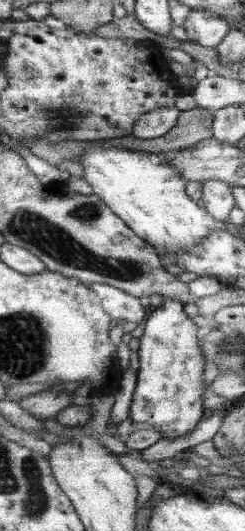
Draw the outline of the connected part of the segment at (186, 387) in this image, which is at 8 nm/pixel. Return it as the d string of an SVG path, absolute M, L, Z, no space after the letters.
M163 298L160 307L150 311L145 322L145 329L139 338L139 369L137 373L137 386L132 396L129 417L136 429L157 429L161 431L164 440L176 440L188 436L193 429L199 427L204 419L205 391L210 388L204 381L207 359L202 351L200 328L194 323L194 318L188 317L184 311L184 304L180 301Z

